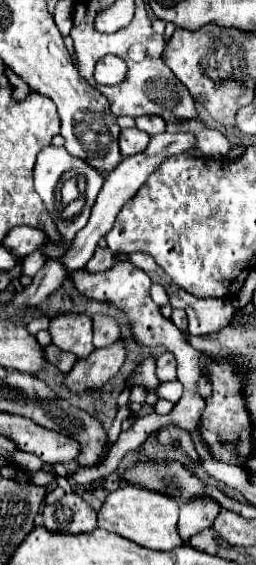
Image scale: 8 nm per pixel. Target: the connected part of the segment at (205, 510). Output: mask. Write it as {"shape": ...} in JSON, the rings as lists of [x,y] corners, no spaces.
{"shape":[[[206,498],[182,504],[180,520],[178,520],[178,534],[180,534],[182,542],[188,542],[194,534],[210,528],[218,510],[220,510],[218,502],[216,500],[206,502]]]}

